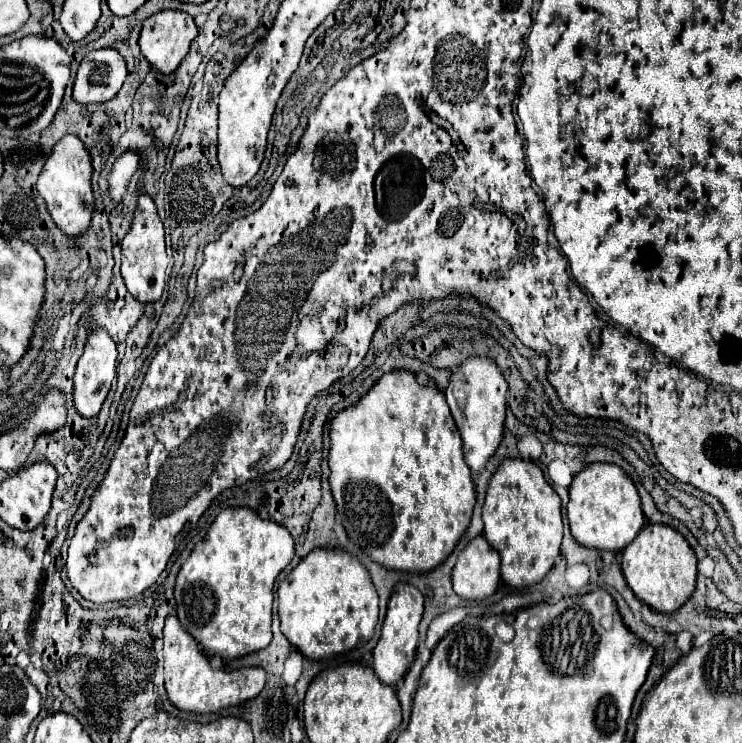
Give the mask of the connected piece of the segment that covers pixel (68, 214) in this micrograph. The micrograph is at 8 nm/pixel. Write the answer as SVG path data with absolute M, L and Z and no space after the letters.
M64 136L54 148L52 154L46 160L46 166L38 180L38 192L46 200L48 212L56 226L66 236L80 236L88 230L92 222L94 212L94 192L92 192L92 158L84 146L84 142L78 136Z

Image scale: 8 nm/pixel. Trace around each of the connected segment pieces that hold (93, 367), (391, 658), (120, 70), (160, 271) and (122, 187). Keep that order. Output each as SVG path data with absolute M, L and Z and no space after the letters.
M98 328L94 334L88 336L84 354L78 360L76 372L74 372L74 408L80 416L84 418L98 416L102 402L106 400L106 394L110 390L112 378L116 376L116 356L118 356L116 344L108 336L108 332L104 332L104 328Z
M396 584L396 588L392 590L392 596L390 596L390 602L388 602L386 620L382 626L382 636L372 652L374 654L372 668L382 684L396 686L404 678L404 674L408 672L408 668L416 656L418 624L422 618L422 610L424 610L424 596L420 594L420 590L410 584Z
M92 50L78 68L74 100L80 104L102 104L116 96L126 76L124 58L116 50Z
M140 194L132 224L122 238L122 278L126 282L128 292L134 294L134 298L142 304L160 300L164 290L166 266L168 266L168 256L166 256L162 220L156 212L154 200L148 194Z
M124 152L116 162L114 162L114 168L110 172L110 178L108 178L108 184L110 184L110 196L116 204L120 204L124 192L126 192L126 186L130 182L130 178L134 176L136 168L138 168L138 154L136 152Z

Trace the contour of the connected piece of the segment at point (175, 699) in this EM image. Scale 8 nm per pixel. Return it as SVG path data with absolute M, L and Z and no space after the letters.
M170 612L164 626L164 684L168 700L178 710L194 714L212 714L222 708L256 698L266 684L266 672L258 666L240 670L214 670L208 658L198 648L196 640L180 626L176 612Z

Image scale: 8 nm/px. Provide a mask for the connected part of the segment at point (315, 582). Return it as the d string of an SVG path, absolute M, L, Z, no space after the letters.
M324 548L324 550L316 550L316 552L310 552L278 586L278 616L280 616L280 626L282 626L282 632L284 636L288 638L288 642L306 658L310 660L326 660L330 656L338 656L338 654L344 654L348 650L354 650L358 646L360 640L370 640L374 636L374 628L376 628L376 622L378 622L378 594L376 594L376 588L370 580L370 574L368 570L348 552L336 552L332 548Z

